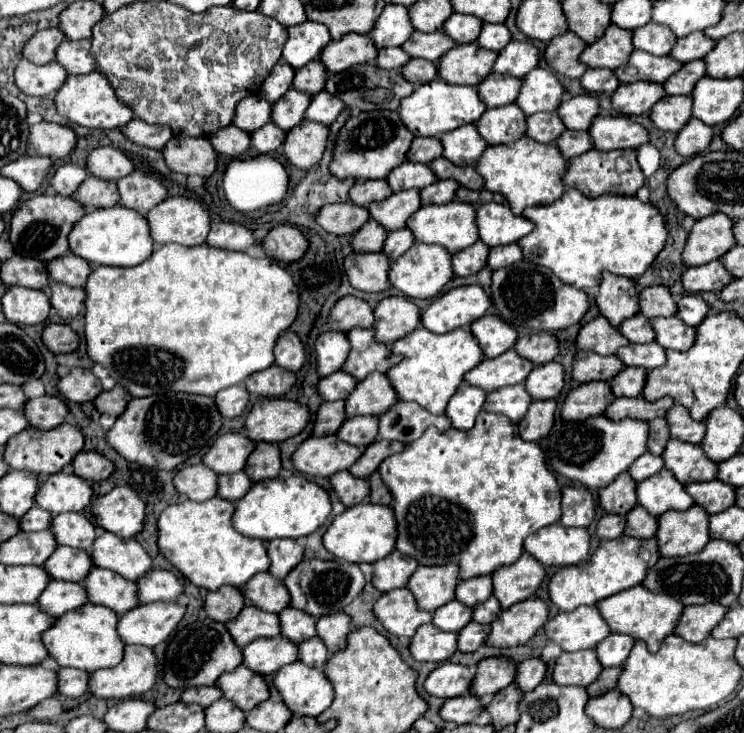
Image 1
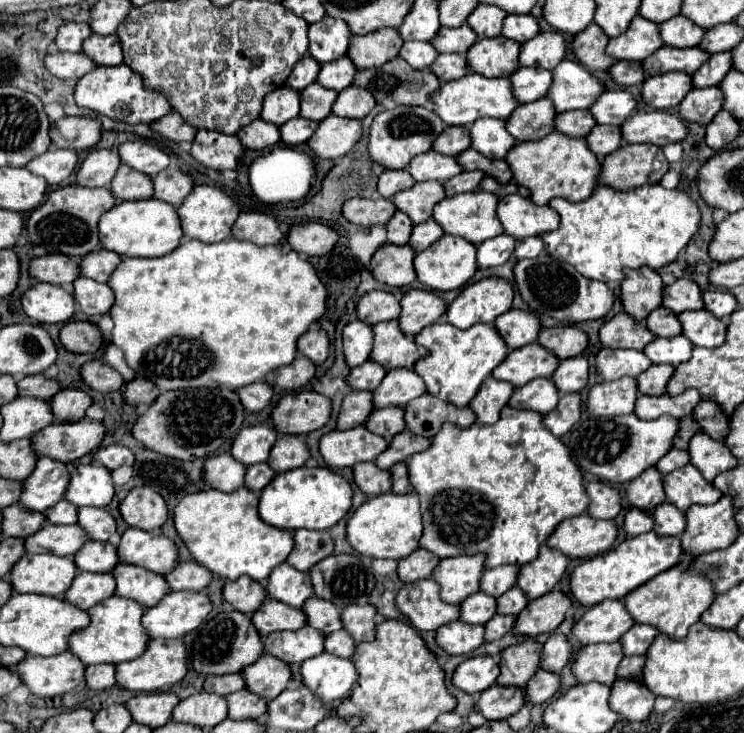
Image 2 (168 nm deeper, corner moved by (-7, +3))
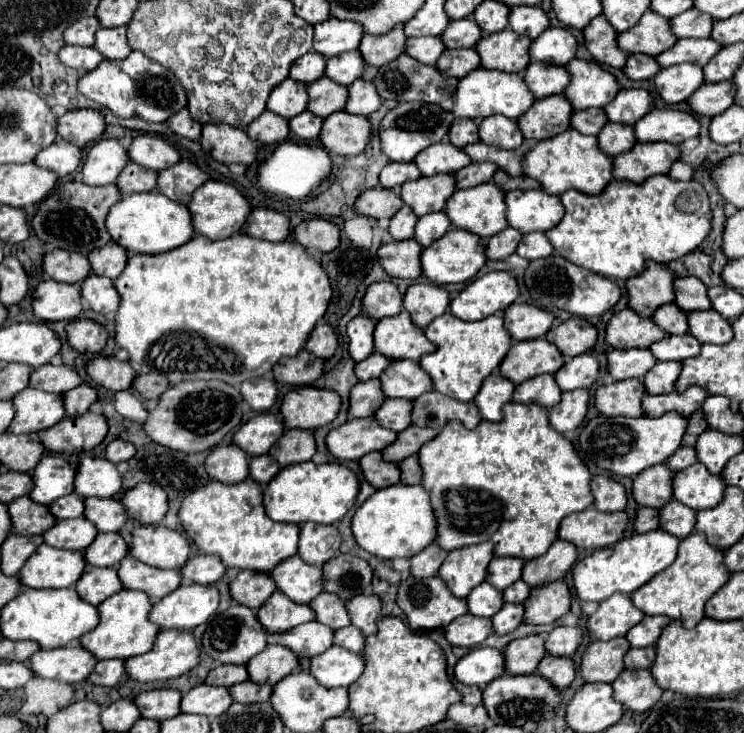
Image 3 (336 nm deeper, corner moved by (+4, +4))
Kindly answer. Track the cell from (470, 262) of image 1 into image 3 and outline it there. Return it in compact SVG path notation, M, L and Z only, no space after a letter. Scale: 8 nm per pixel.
M506 228L500 234L488 238L484 242L486 260L504 260L504 258L508 258L516 250L516 244L520 240L522 240L522 232L516 232L514 228Z

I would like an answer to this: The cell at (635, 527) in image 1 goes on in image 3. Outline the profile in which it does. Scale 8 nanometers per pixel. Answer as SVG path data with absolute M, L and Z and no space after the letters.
M670 500L660 510L660 528L676 538L686 538L696 524L696 510L680 504L678 500Z

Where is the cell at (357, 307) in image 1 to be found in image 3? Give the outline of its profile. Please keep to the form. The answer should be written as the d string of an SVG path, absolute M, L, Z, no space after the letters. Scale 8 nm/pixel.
M376 282L366 288L360 314L372 320L380 320L386 316L394 316L400 310L402 310L402 294L392 282Z

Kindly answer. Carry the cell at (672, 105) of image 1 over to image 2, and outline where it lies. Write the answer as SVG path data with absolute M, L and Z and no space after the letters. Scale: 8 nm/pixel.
M719 87L707 89L691 89L681 103L681 115L687 121L695 123L711 123L713 117L723 109L723 93Z

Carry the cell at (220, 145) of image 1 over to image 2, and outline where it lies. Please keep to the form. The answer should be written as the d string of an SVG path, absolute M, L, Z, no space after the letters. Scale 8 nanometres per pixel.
M255 119L247 127L243 127L237 133L237 137L241 139L241 143L247 149L267 149L267 147L273 147L273 145L281 143L279 127L263 121L263 119Z

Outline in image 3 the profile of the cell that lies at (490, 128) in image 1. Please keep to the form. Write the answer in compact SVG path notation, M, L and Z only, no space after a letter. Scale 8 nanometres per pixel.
M562 94L536 100L516 122L526 140L546 140L570 128L572 106Z

